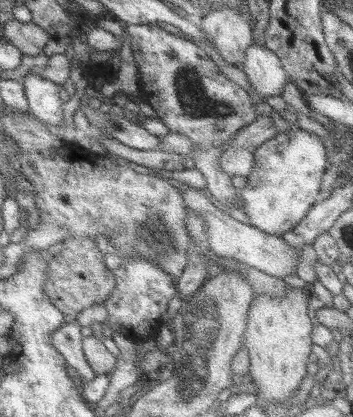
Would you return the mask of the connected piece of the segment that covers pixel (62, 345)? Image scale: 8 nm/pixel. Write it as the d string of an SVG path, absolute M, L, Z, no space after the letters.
M76 321L62 324L50 334L50 345L64 358L68 367L75 369L80 376L80 383L91 381L95 375L84 359L81 350L80 327Z

